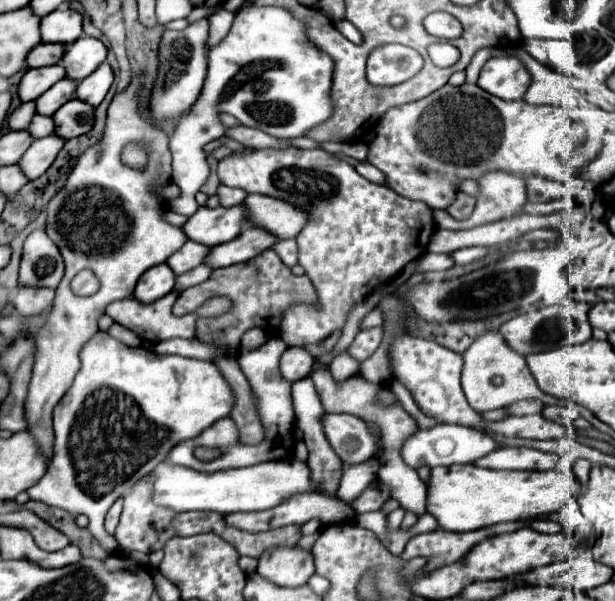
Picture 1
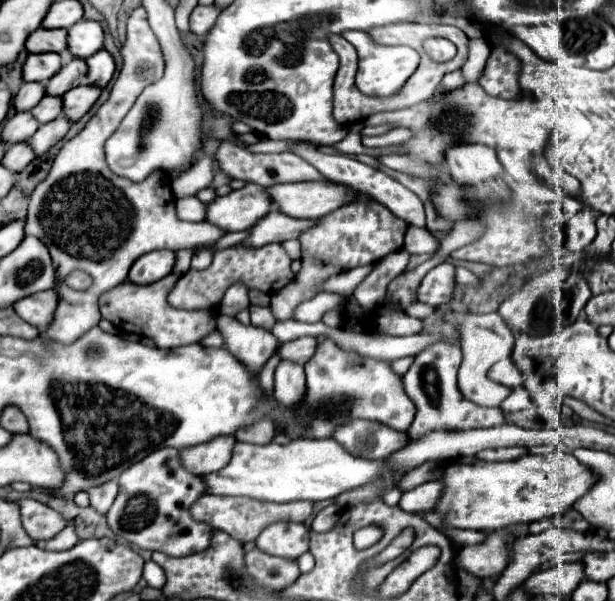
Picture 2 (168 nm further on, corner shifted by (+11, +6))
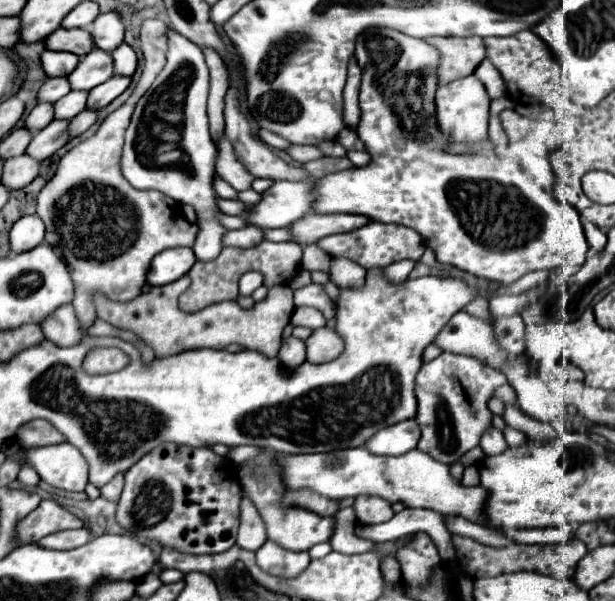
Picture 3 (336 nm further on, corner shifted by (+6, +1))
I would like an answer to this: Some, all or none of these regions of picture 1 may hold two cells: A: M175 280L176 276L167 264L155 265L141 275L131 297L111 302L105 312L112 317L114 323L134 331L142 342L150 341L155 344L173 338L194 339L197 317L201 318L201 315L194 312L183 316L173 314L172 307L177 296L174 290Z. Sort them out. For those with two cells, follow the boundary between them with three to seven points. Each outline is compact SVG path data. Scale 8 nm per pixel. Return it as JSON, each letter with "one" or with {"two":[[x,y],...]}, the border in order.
{"A":{"two":[[173,290],[148,304],[140,302],[132,296]]}}

